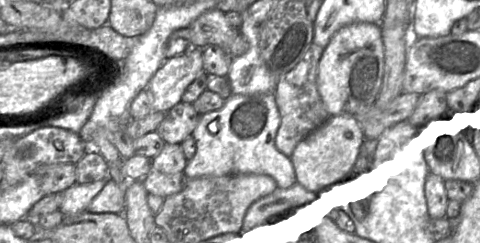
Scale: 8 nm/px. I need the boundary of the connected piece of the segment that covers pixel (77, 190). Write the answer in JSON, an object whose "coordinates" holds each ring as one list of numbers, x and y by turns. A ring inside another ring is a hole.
{"coordinates":[[106,176,100,181,86,185,75,183,62,192,62,202,59,211,64,217,76,216,85,212,92,200,101,192,108,181,109,178]]}

